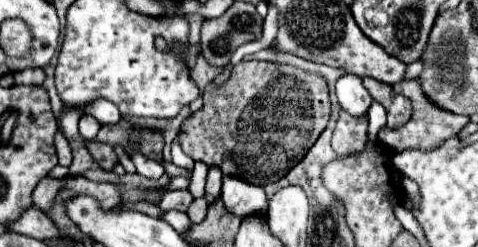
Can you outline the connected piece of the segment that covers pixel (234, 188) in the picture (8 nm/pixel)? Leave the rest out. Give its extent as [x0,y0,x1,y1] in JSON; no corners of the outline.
[221,177,267,219]

